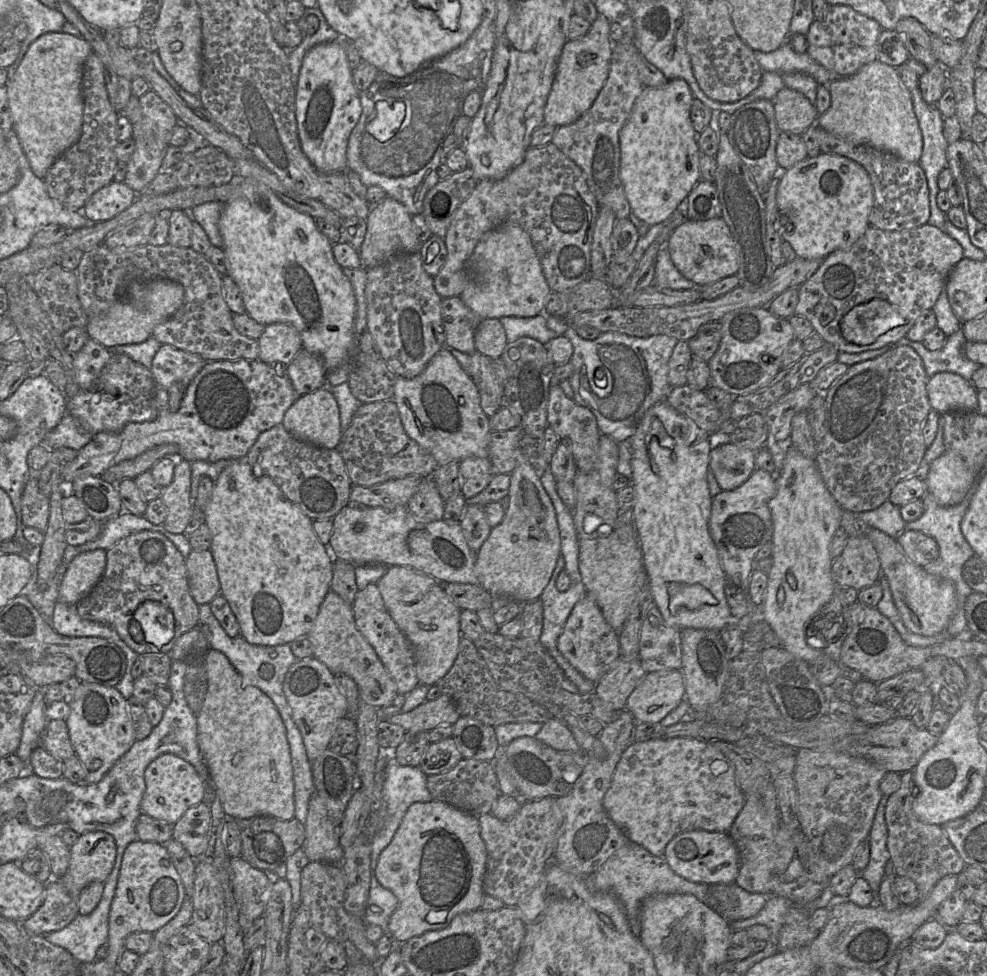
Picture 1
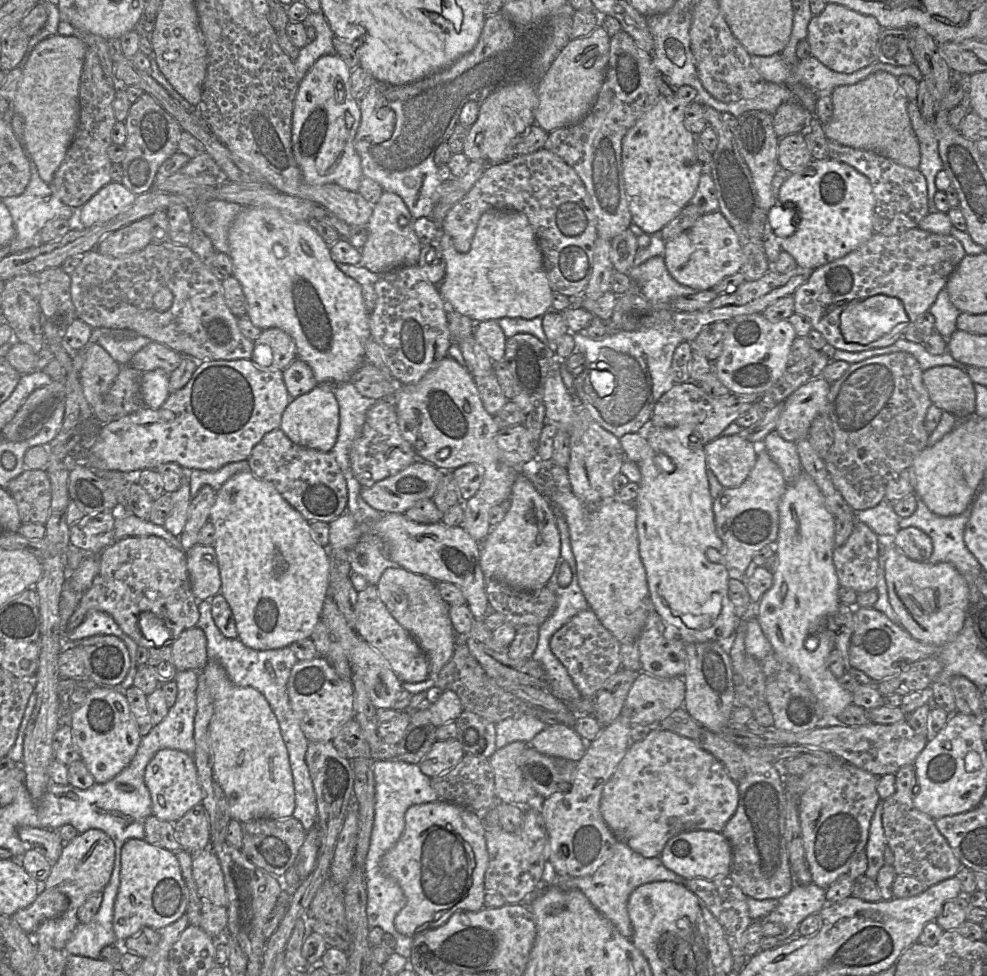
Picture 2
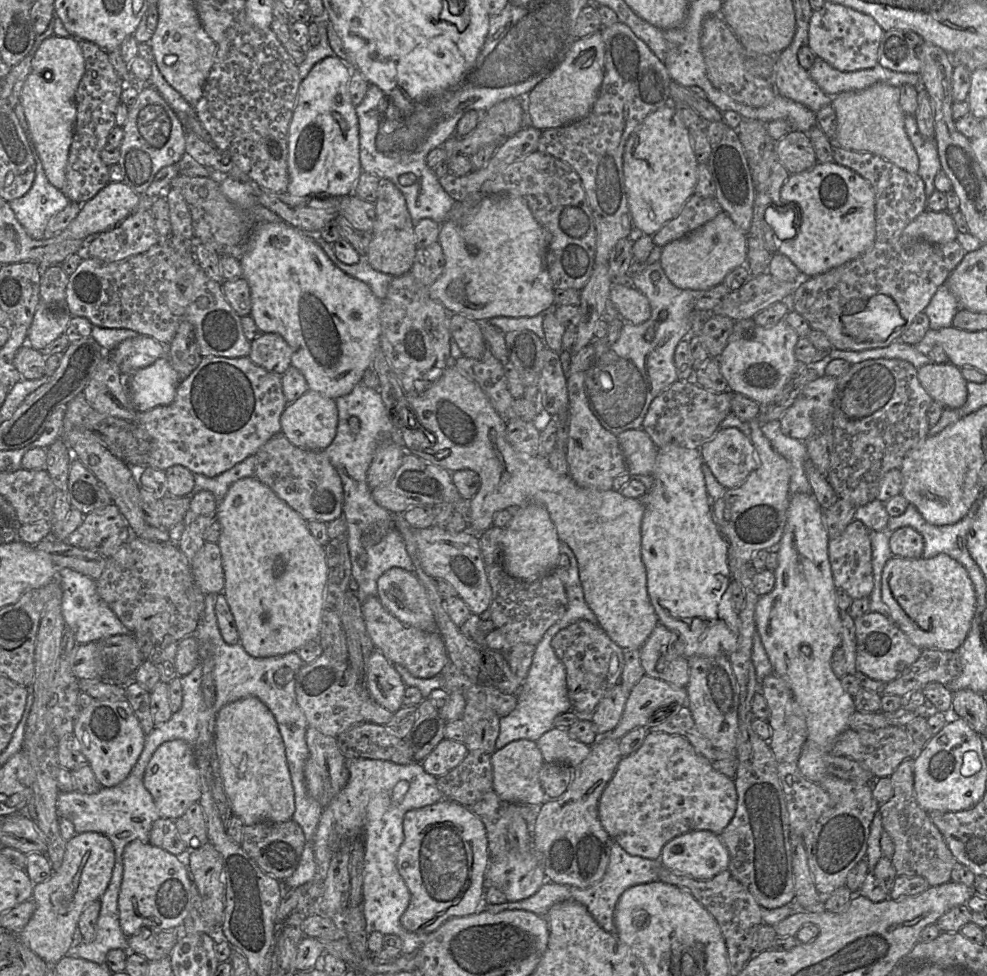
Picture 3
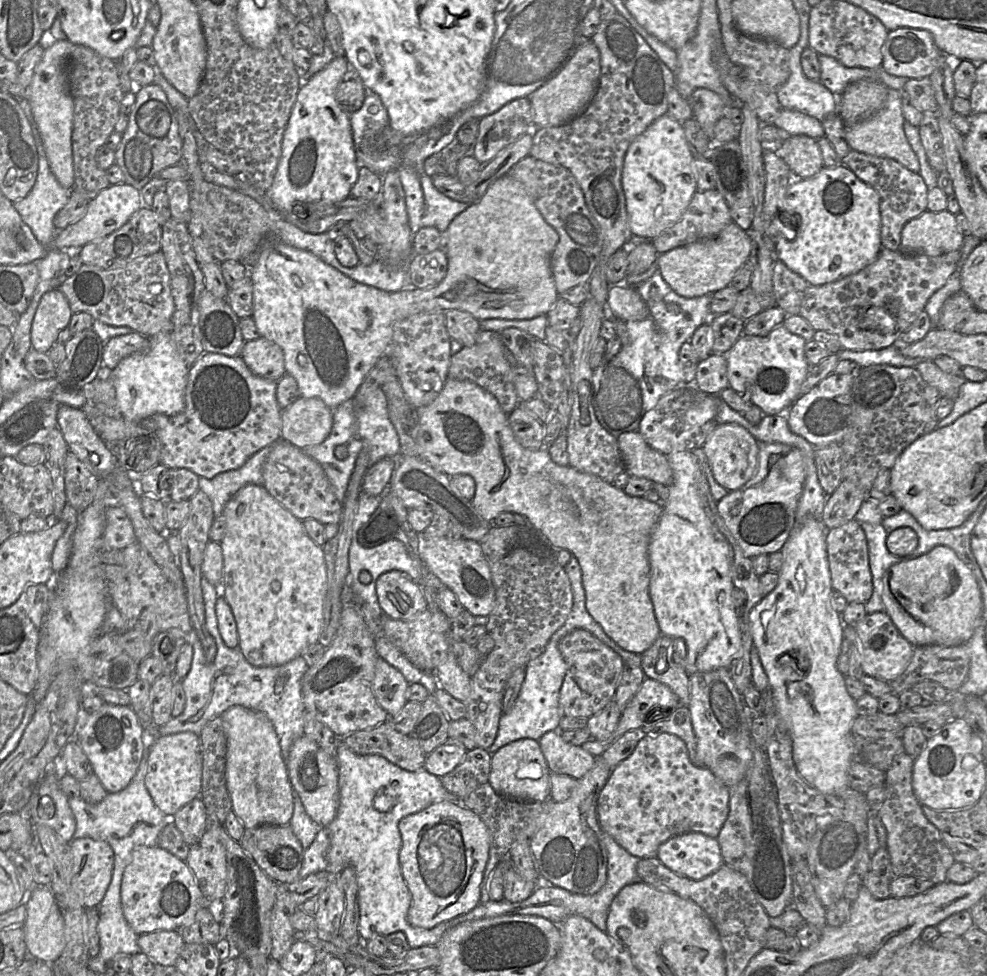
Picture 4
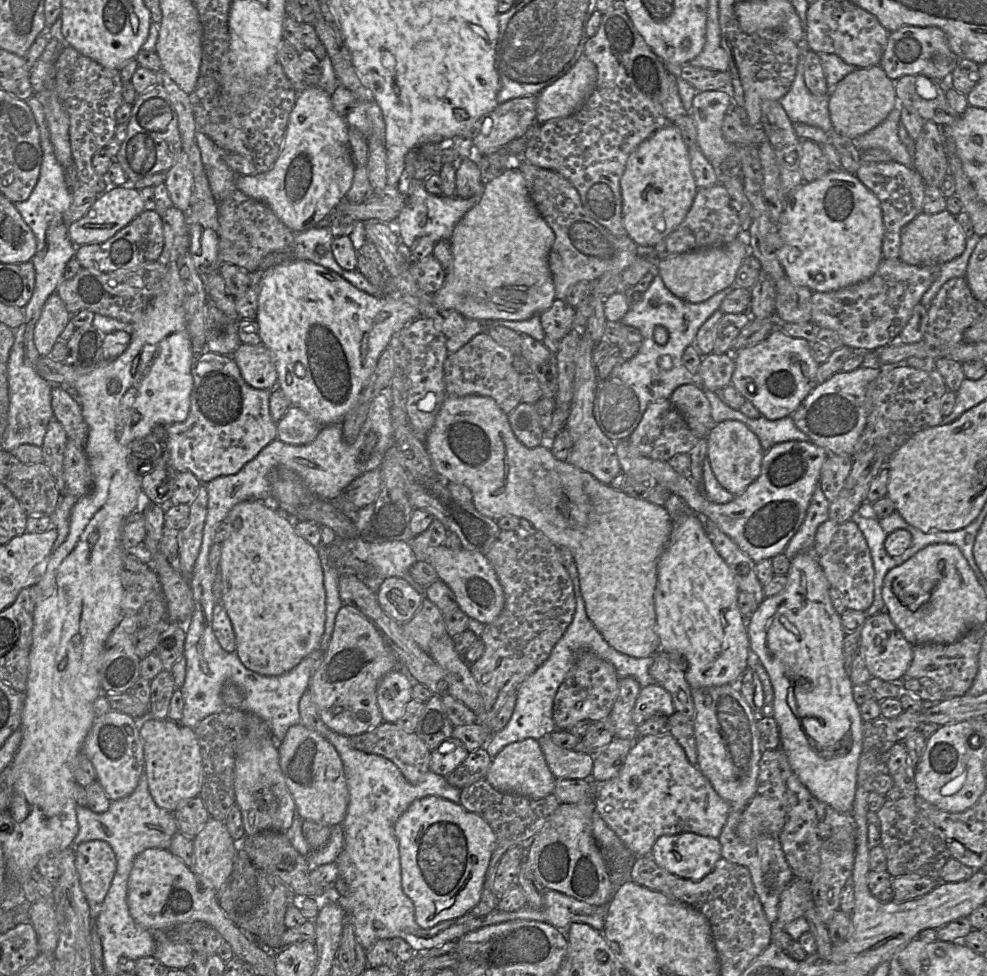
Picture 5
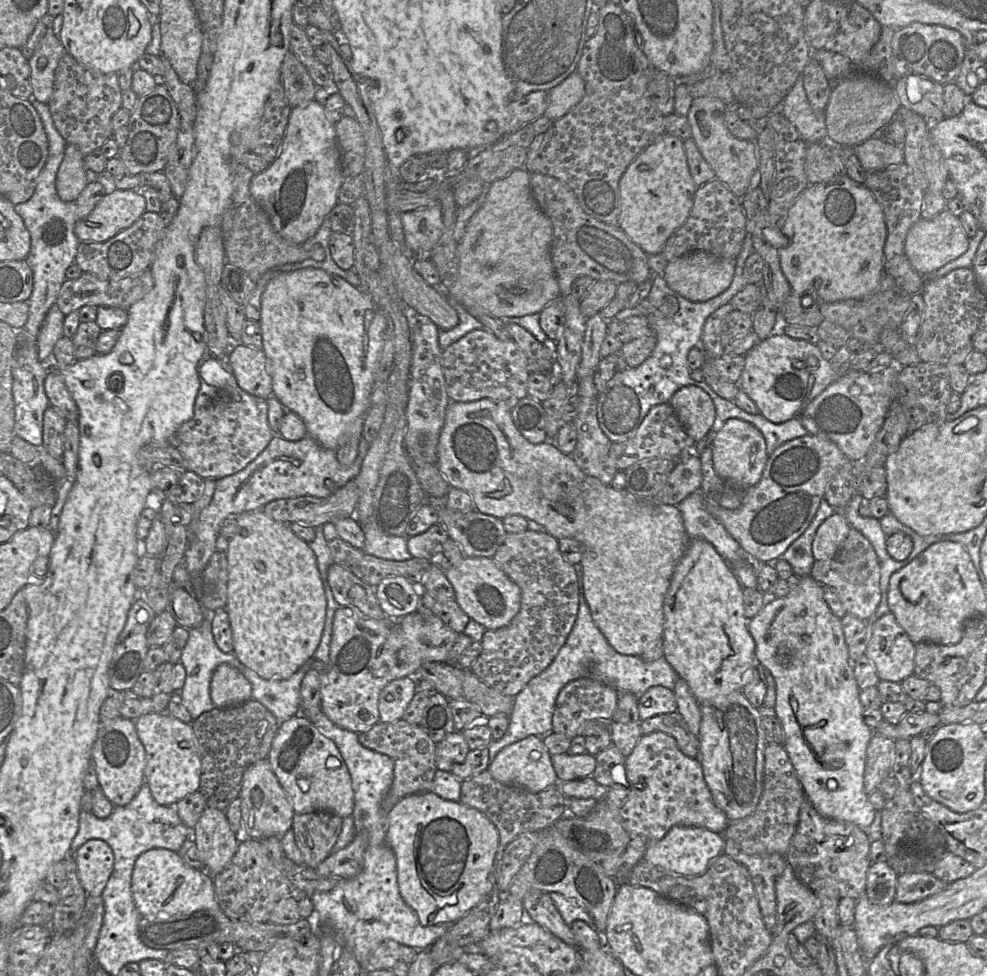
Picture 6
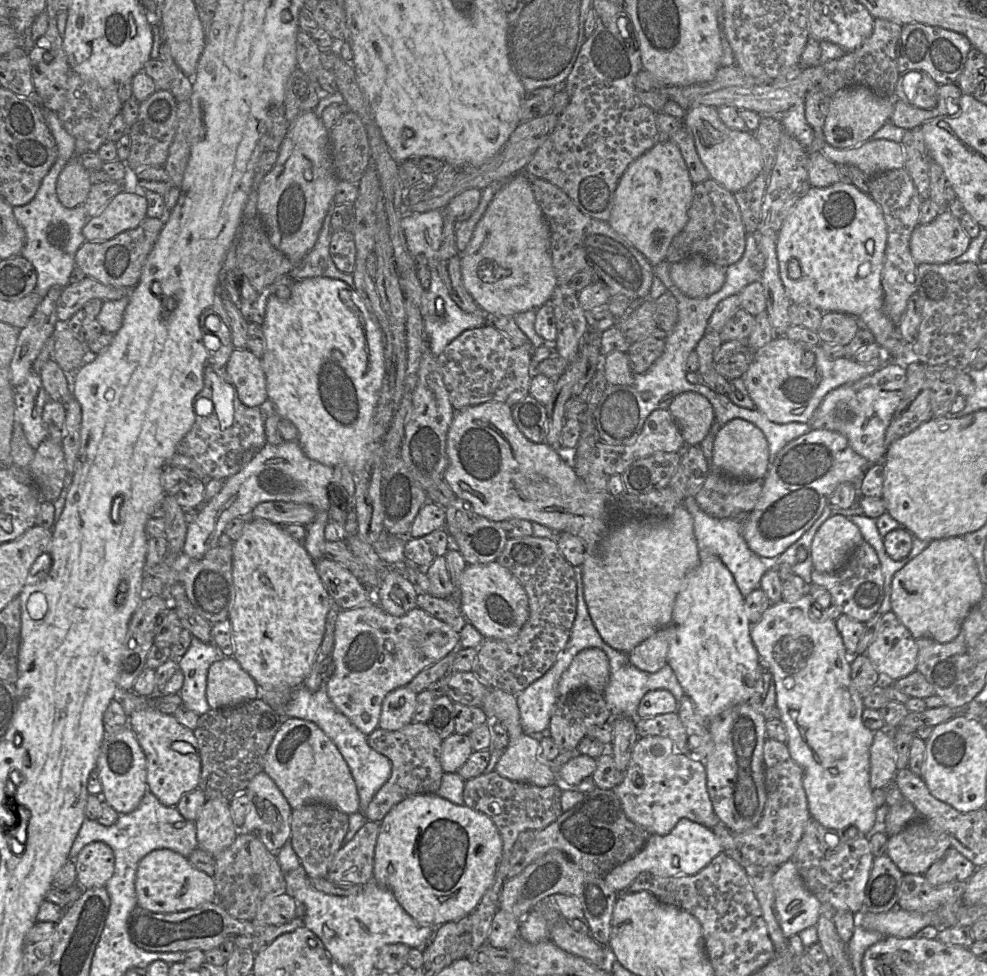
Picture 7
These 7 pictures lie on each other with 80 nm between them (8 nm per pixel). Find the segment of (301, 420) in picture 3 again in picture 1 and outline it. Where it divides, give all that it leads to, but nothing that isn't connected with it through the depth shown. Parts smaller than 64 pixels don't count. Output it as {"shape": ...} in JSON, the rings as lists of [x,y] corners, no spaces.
{"shape":[[[328,386],[298,396],[285,412],[282,425],[294,437],[302,441],[321,448],[338,449],[341,439],[340,410]]]}

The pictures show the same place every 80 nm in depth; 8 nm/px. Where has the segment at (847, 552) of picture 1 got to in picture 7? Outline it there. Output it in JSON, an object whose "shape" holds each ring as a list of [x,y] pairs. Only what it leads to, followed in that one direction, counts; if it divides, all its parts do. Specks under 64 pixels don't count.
{"shape":[[[863,540],[849,555],[845,564],[832,573],[821,573],[813,569],[812,583],[824,587],[831,595],[833,603],[842,614],[866,623],[879,610],[884,598],[884,577],[879,558],[874,548]]]}

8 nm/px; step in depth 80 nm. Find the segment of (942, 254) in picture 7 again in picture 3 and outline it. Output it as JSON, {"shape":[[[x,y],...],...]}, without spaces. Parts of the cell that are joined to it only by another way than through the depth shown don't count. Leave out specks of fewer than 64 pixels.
{"shape":[[[925,210],[903,231],[912,238],[921,238],[933,244],[946,244],[956,240],[957,229],[952,215],[946,211]]]}

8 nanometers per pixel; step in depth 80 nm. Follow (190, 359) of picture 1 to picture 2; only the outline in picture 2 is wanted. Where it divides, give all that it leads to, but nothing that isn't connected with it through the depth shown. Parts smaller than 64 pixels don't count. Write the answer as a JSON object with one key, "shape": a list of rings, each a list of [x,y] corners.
{"shape":[[[151,341],[139,350],[129,365],[141,373],[163,369],[169,375],[179,366],[181,354],[164,344]]]}

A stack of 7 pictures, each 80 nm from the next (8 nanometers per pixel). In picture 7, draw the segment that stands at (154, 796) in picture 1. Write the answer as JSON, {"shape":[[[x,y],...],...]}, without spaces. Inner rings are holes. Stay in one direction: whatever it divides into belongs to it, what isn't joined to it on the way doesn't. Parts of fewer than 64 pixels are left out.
{"shape":[[[156,710],[133,712],[128,718],[128,726],[135,734],[146,757],[148,791],[153,793],[163,805],[176,807],[183,795],[199,786],[201,757],[194,732],[180,724],[173,715]],[[175,741],[188,742],[193,751],[181,754],[171,749],[171,744]]]}

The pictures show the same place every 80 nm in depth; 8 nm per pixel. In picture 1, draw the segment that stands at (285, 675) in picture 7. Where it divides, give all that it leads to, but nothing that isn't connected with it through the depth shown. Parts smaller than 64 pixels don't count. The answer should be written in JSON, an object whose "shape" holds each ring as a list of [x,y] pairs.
{"shape":[[[245,458],[229,459],[231,463],[223,469],[219,477],[213,482],[213,491],[211,499],[205,508],[204,522],[212,534],[212,543],[210,551],[212,553],[218,579],[221,586],[220,594],[228,602],[237,622],[240,626],[240,635],[249,643],[260,646],[274,646],[284,643],[290,643],[301,637],[308,637],[320,606],[331,590],[331,581],[333,575],[333,556],[328,548],[318,539],[312,520],[307,517],[298,505],[291,502],[281,491],[278,485],[268,476],[256,477],[253,470]]]}

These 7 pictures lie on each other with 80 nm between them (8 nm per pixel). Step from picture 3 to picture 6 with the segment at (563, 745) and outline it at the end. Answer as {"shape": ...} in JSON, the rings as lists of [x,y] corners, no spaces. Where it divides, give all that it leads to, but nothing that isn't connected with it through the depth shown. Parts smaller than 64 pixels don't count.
{"shape":[[[567,752],[551,755],[558,782],[572,781],[592,776],[596,767],[594,755],[589,753],[570,755]]]}

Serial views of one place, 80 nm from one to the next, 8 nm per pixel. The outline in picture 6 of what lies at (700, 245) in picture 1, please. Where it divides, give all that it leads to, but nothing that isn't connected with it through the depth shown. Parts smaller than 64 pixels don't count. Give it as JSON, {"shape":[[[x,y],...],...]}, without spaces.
{"shape":[[[692,251],[671,262],[664,271],[668,286],[692,302],[705,302],[723,293],[731,284],[736,259],[726,259],[704,251]]]}

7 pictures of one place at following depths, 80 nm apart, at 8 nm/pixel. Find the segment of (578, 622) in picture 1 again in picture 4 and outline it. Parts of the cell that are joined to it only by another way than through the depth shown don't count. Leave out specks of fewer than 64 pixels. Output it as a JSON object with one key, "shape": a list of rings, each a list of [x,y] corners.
{"shape":[[[582,628],[566,634],[560,640],[558,648],[567,664],[559,695],[563,716],[589,718],[614,699],[623,670],[623,660],[612,648]]]}

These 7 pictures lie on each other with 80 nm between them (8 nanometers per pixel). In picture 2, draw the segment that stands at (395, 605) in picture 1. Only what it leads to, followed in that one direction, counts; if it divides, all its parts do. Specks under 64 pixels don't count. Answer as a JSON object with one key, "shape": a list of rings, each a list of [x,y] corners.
{"shape":[[[389,567],[382,573],[376,586],[379,597],[390,614],[417,640],[425,652],[431,676],[436,676],[452,658],[457,644],[457,634],[449,616],[450,605],[441,598],[436,582],[403,567]]]}

